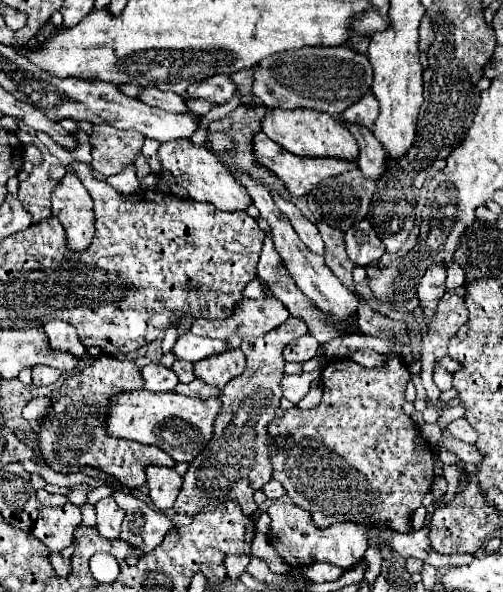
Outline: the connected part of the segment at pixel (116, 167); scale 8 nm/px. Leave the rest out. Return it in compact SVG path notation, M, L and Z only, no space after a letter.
M97 125L91 133L93 161L91 167L103 175L115 175L135 163L141 155L143 133L121 131L111 125Z

